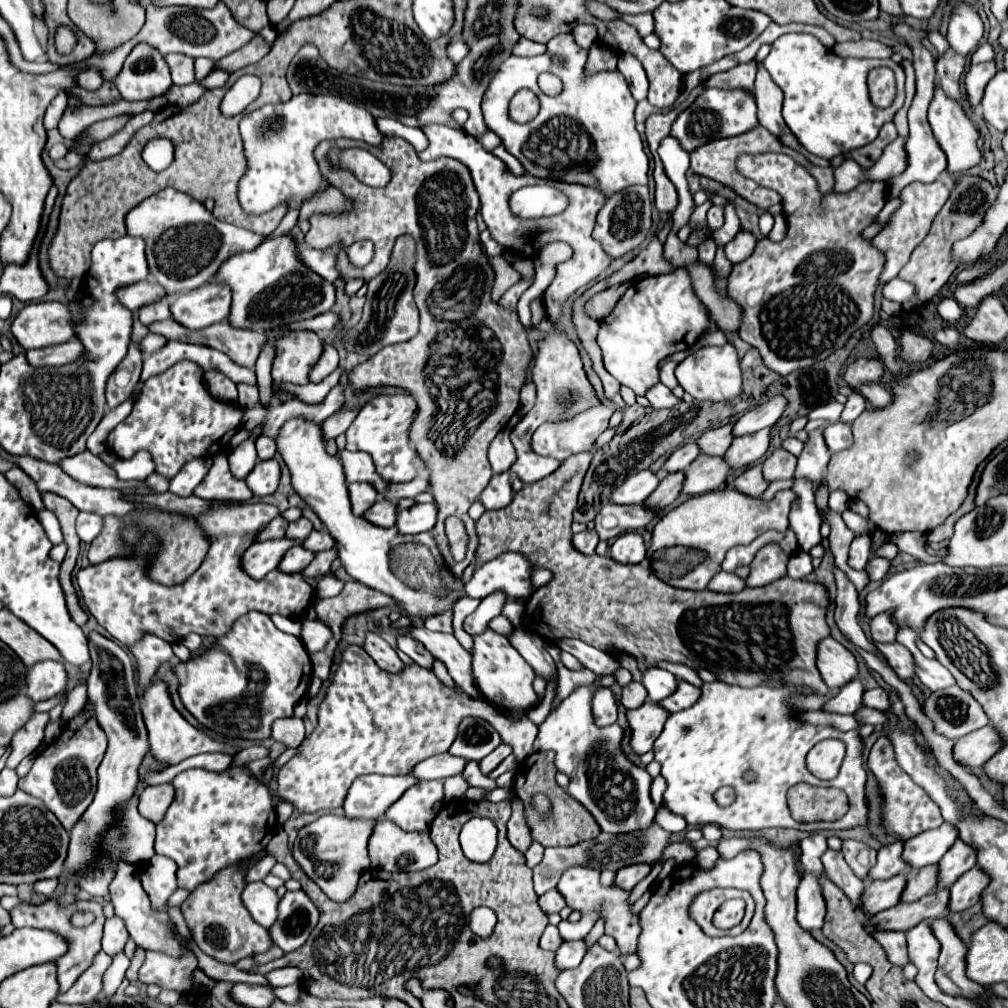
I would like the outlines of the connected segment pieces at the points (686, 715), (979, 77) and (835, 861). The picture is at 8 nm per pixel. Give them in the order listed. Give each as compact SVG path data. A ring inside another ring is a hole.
M712 681L712 683L704 683L702 685L702 695L700 699L694 703L694 707L686 709L686 711L678 711L674 715L668 715L668 721L664 723L662 733L658 735L658 739L654 741L654 761L660 763L660 775L666 779L668 789L664 793L664 803L666 807L684 817L688 825L696 827L696 825L718 825L724 829L766 829L766 827L792 827L798 831L838 831L838 829L854 829L854 827L864 827L868 825L868 799L866 799L866 769L864 769L864 761L862 761L862 749L864 743L858 735L858 731L836 731L832 727L814 727L814 725L806 725L796 721L794 717L788 715L788 707L784 703L784 699L788 699L788 695L798 695L798 693L806 693L806 689L800 687L790 687L784 685L780 689L772 689L772 687L754 687L754 689L742 689L742 687L734 687L734 685L726 685L722 681ZM836 737L840 741L846 743L846 755L844 755L844 763L840 767L840 773L830 779L830 781L822 781L816 779L808 769L806 769L806 753L814 747L814 743L822 741L822 739L830 739ZM744 771L756 771L758 779L754 783L746 783L742 781L742 773ZM796 783L810 783L810 785L820 785L820 787L836 787L842 789L848 799L850 799L850 809L848 813L834 821L834 823L798 823L792 819L792 815L788 813L788 805L786 805L786 791L796 785ZM730 785L736 791L736 799L732 805L728 807L720 807L714 801L714 793L724 787Z
M988 61L988 63L972 65L968 69L968 73L964 75L964 89L966 89L966 97L968 97L968 103L972 109L980 103L980 99L984 95L984 87L994 77L994 73L996 73L994 61Z
M826 851L822 855L822 863L824 863L824 873L832 879L832 883L836 883L854 905L858 905L858 895L864 889L864 881L858 879L852 869L846 865L844 857L840 851Z

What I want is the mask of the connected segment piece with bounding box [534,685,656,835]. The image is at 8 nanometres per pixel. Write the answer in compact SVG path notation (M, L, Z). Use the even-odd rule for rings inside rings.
M576 687L572 695L560 701L560 705L550 711L546 721L538 725L534 747L552 749L556 753L556 769L570 777L568 793L590 811L602 833L620 835L644 831L652 825L656 815L656 807L650 799L652 777L622 755L622 729L616 723L604 729L594 727L590 699L590 687Z

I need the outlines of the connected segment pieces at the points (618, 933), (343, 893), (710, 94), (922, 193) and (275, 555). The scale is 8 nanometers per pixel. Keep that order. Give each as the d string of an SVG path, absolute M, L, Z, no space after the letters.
M570 867L562 873L558 885L558 893L566 899L566 905L572 909L580 909L584 917L578 923L558 923L558 931L562 941L574 941L584 939L590 929L594 927L594 921L598 915L606 917L606 931L616 939L616 945L622 955L636 953L636 939L638 939L638 917L630 913L630 905L626 903L628 891L618 891L618 887L604 887L600 885L600 871L588 869L588 867Z
M324 815L298 831L298 837L292 847L292 857L330 899L342 903L350 899L350 895L354 895L360 873L370 867L366 845L374 823L376 821L358 821L338 815Z
M704 89L696 101L684 109L676 121L672 123L672 135L680 141L686 151L694 151L696 147L720 139L742 135L758 125L756 119L756 97L746 89Z
M934 181L930 185L924 185L924 183L910 183L908 187L902 189L900 193L900 207L892 213L892 217L888 219L886 227L870 239L870 245L876 247L882 255L884 255L884 269L878 277L880 283L888 283L890 279L894 279L898 275L898 271L906 265L906 261L910 259L912 251L924 241L924 237L928 235L930 227L932 227L932 221L934 217L938 215L938 211L942 209L942 205L946 203L948 199L948 187L942 183L942 181Z
M286 537L276 539L276 541L254 543L242 555L242 571L250 575L252 579L262 579L266 577L266 573L278 567L286 549L290 549L292 545L300 545L300 543L302 541L290 541Z

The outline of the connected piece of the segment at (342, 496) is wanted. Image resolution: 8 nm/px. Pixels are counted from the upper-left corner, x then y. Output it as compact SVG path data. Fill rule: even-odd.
M304 419L288 421L282 427L282 433L276 439L276 445L278 445L278 453L282 455L284 463L292 473L292 487L312 507L312 511L326 525L328 533L334 537L338 557L352 579L384 595L390 595L412 619L416 617L426 619L430 615L452 609L454 603L450 603L446 595L434 595L434 591L418 591L418 587L410 587L410 583L402 583L402 579L394 575L394 567L390 567L390 551L394 551L394 547L402 547L406 539L398 535L396 527L390 527L390 529L374 527L372 523L366 523L366 519L356 517L352 513L350 499L348 499L348 483L342 471L342 461L326 453L322 431L316 423L306 423Z

